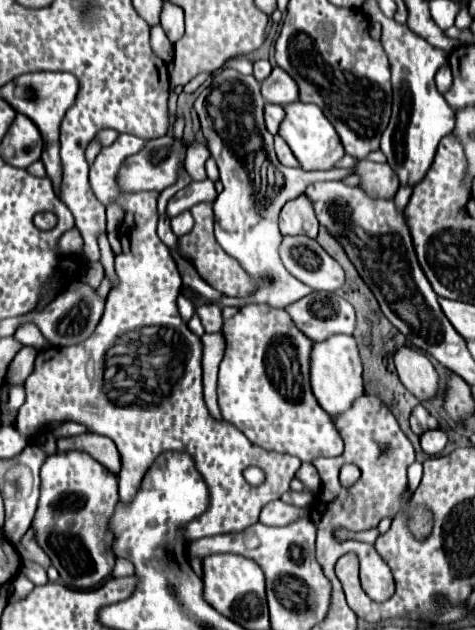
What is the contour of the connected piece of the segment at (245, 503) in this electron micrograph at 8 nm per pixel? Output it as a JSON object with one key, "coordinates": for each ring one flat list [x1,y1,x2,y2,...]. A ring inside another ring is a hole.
{"coordinates":[[121,134,111,146,105,146,97,154,89,170,91,188,101,203,107,206,117,202,125,209,120,227,122,252,115,256,119,286,109,292,105,312,87,340,77,346,53,346,37,354,35,368,24,383,25,404,19,408,16,428,29,442,35,442,41,424,81,422,91,432,111,438,121,454,121,472,117,474,119,498,127,502,135,496,147,468,161,452,187,450,209,486,211,506,203,516,189,522,183,534,199,534,199,538,205,538,241,532,259,520,265,504,279,500,283,492,289,490,301,460,263,450,251,444,227,420,211,418,201,388,203,344,179,316,175,300,181,290,181,276,169,248,157,236,159,192,119,194,115,182,115,172,123,160,139,152,143,144,145,140,137,136],[111,356,123,358,123,390,105,390,105,380,113,380,105,376,105,362,113,360],[249,466,265,472,263,484,251,486,243,478,243,470]]}

